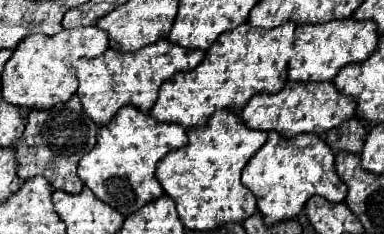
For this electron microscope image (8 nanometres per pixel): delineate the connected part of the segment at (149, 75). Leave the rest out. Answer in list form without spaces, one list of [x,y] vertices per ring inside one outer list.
[[[160,39],[160,43],[150,43],[140,51],[106,51],[96,59],[78,59],[74,63],[76,77],[78,77],[78,97],[82,101],[84,113],[100,123],[106,125],[114,113],[122,105],[134,105],[140,111],[150,111],[152,103],[156,101],[160,85],[180,71],[188,71],[200,65],[206,51],[200,49],[186,49],[170,39]]]

